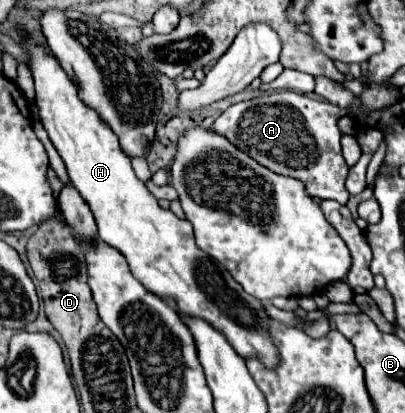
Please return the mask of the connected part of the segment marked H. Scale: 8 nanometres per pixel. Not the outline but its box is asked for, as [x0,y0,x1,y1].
[27,44,281,368]

